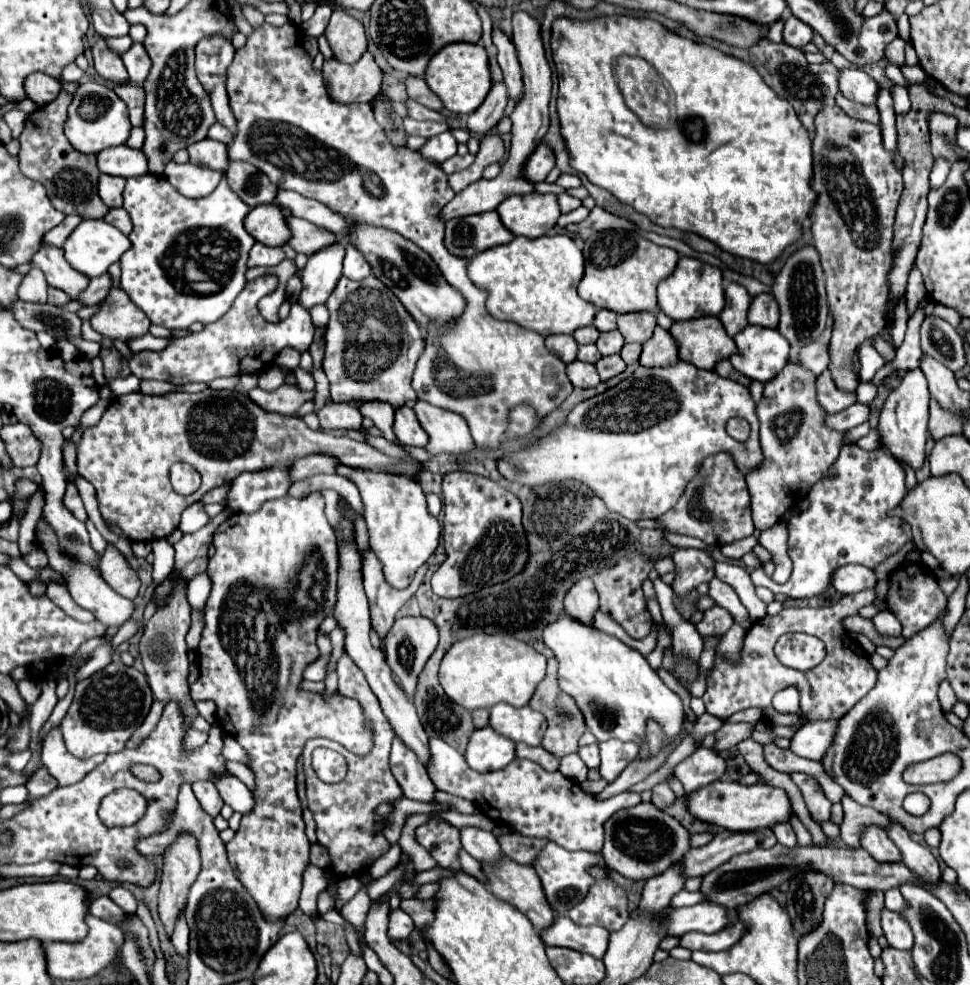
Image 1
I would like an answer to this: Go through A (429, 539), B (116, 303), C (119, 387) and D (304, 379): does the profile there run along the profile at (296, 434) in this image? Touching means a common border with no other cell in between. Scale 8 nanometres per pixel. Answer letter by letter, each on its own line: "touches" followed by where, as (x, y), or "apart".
A: touches (378, 471)
B: apart
C: touches (125, 393)
D: apart

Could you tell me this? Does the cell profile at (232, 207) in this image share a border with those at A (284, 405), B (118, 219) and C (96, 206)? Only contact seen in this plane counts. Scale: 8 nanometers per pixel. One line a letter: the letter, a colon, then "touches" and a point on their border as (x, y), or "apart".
A: apart
B: touches (130, 219)
C: apart

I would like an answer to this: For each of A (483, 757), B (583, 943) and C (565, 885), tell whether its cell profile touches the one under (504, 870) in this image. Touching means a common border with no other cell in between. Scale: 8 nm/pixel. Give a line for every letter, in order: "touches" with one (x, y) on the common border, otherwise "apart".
A: apart
B: touches (548, 926)
C: touches (543, 890)

